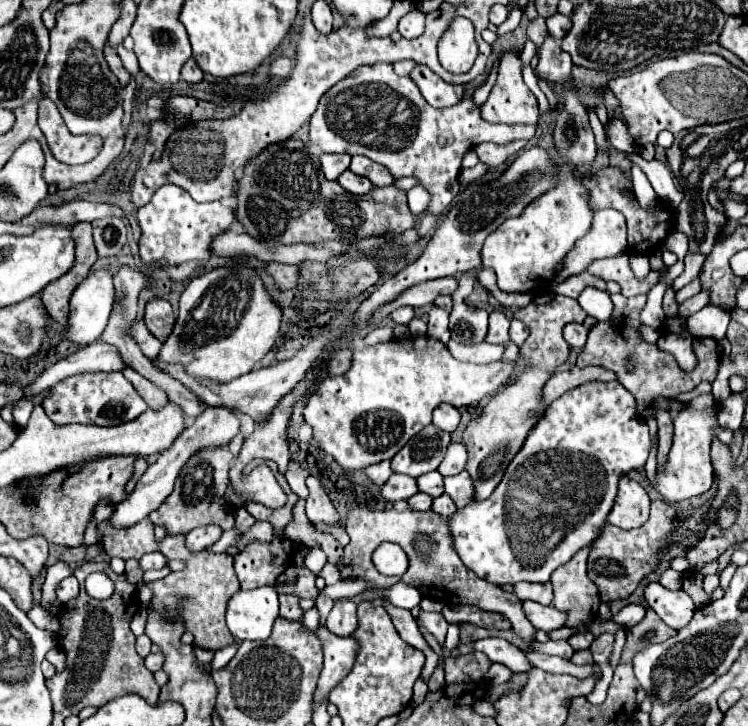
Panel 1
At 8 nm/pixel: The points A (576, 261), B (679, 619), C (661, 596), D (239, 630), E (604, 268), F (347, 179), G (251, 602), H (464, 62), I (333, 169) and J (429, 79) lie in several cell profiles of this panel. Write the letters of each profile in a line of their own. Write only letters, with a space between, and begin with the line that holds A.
A
B C
D G
E
F
H
I
J

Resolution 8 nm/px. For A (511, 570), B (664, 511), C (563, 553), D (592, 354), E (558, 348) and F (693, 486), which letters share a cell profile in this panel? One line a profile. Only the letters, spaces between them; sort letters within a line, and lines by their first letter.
A C
B
D
E
F

